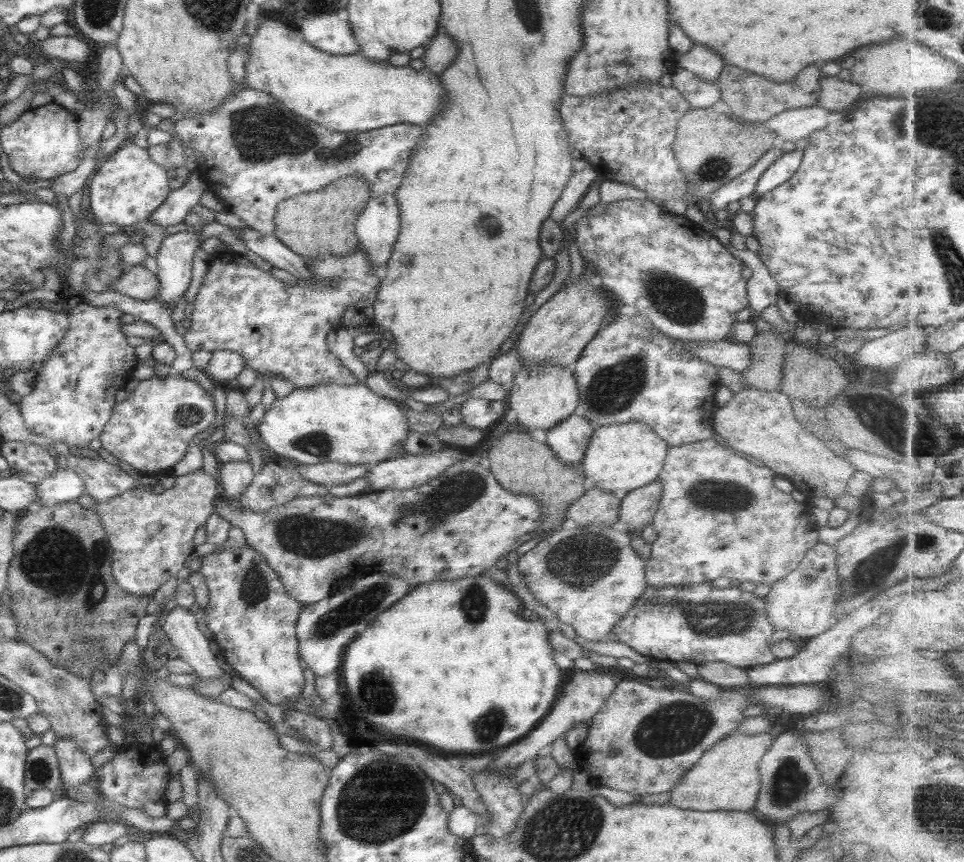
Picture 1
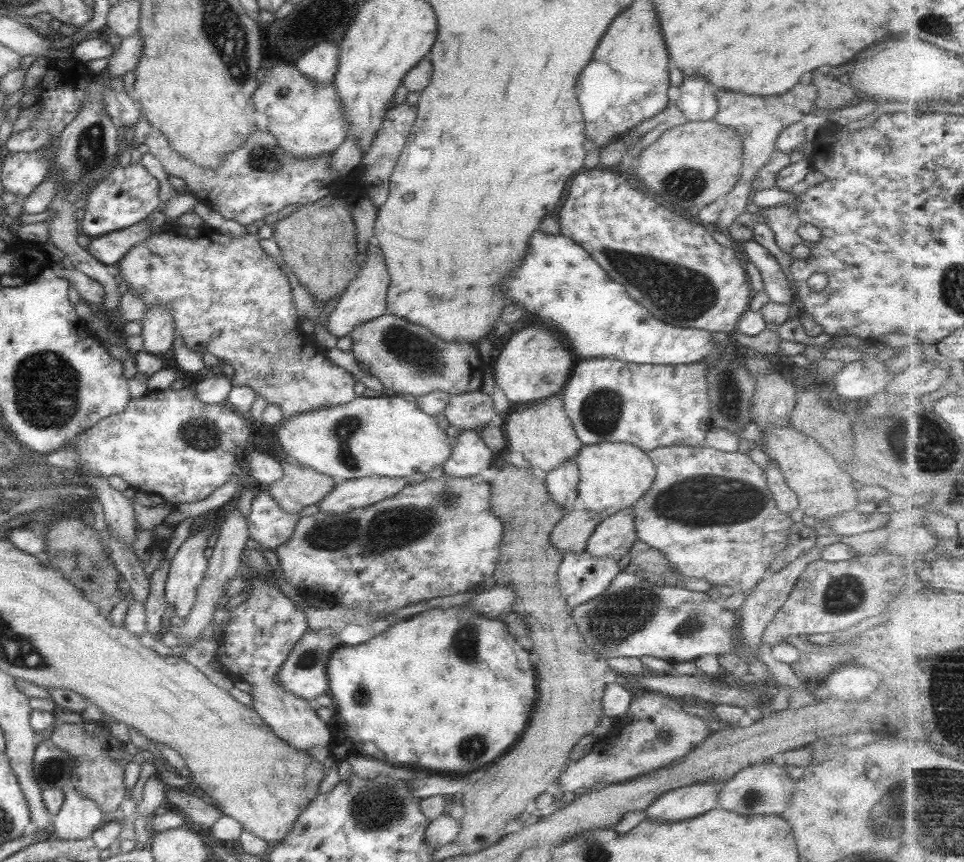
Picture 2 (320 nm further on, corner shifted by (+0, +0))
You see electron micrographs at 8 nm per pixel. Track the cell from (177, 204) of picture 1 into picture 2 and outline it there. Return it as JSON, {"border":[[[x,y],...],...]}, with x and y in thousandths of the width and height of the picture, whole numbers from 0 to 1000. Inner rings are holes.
{"border":[[[148,255],[134,262],[132,266],[94,276],[89,290],[105,307],[113,310],[123,304],[130,297],[130,292],[136,290],[136,285],[155,276],[157,271],[159,269],[155,268],[151,255]]]}

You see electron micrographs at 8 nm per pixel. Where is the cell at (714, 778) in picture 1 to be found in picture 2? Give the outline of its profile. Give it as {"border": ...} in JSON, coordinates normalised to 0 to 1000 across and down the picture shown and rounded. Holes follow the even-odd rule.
{"border":[[[719,910],[686,920],[668,939],[669,950],[682,956],[694,956],[721,949],[743,937],[744,920],[749,911]]]}

